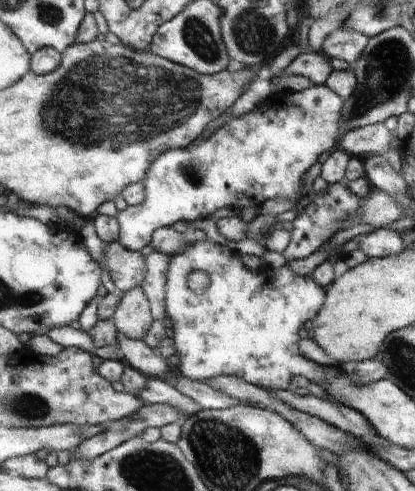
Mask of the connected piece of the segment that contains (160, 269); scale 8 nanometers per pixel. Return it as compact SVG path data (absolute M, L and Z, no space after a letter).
M155 250L147 257L146 283L142 286L146 289L147 297L150 298L154 318L168 321L168 275L172 253L166 254Z

